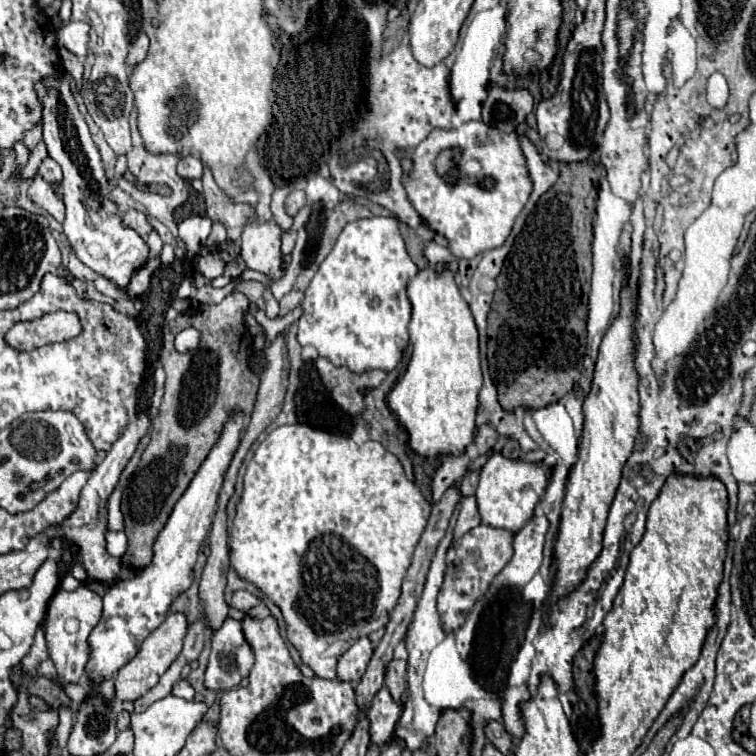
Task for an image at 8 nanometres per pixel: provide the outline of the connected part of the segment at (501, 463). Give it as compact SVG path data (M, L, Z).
M500 453L492 455L488 463L482 467L480 483L476 489L476 503L478 513L482 519L482 525L496 527L496 529L508 529L512 533L520 531L534 513L534 507L538 505L540 497L544 495L550 481L550 471L544 469L542 463L526 463L526 461L510 461L502 457Z

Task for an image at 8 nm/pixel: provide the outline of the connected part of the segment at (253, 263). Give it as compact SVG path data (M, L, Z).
M256 215L248 219L240 239L240 257L246 261L248 269L268 275L272 281L284 275L282 255L280 255L280 235L282 229L274 221L258 223Z

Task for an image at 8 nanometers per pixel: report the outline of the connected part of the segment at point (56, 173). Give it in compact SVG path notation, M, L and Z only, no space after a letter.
M46 157L46 159L42 161L42 165L38 167L38 175L42 175L48 183L52 183L52 181L62 181L60 165L58 165L52 157Z

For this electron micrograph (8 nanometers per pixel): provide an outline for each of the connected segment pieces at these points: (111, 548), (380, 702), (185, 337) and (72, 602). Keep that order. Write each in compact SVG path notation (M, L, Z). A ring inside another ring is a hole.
M108 531L108 553L112 553L114 557L122 557L126 551L126 535L124 531Z
M382 687L372 699L372 709L368 711L372 745L382 745L392 739L400 713L402 713L402 705L392 699L386 687Z
M190 327L183 331L180 331L176 335L176 341L174 341L174 347L178 353L186 353L186 351L192 351L192 349L197 349L200 343L200 333Z
M80 585L76 591L58 589L50 600L44 621L44 633L48 643L50 659L58 671L58 685L78 683L84 675L84 665L88 661L88 633L98 625L102 613L102 597Z

